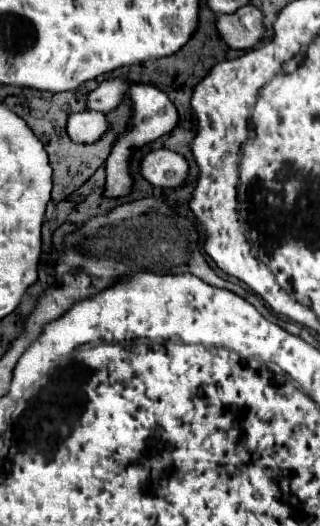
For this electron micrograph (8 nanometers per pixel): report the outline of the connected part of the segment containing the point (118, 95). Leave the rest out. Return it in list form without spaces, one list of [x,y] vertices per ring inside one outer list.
[[[106,78],[96,90],[92,90],[86,98],[86,106],[88,110],[94,110],[94,112],[110,112],[114,110],[120,100],[122,100],[122,94],[126,94],[128,90],[128,82],[122,80],[122,78]]]

